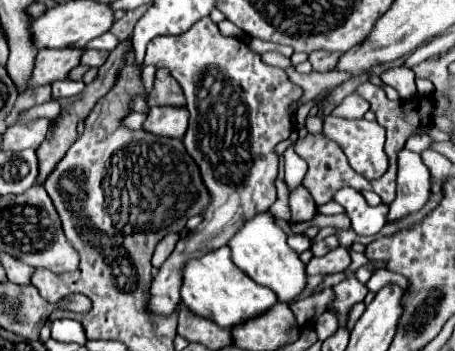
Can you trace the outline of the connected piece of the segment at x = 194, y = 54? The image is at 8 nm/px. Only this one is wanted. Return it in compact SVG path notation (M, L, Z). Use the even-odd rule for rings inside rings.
M210 17L198 19L182 35L154 37L148 43L144 65L156 65L158 69L166 67L184 89L186 107L190 111L184 145L200 167L202 181L212 195L208 209L202 213L204 221L200 227L176 243L172 255L152 279L146 311L168 317L180 303L178 289L184 263L226 245L246 219L268 211L276 201L276 145L294 131L292 105L300 101L304 91L290 83L282 69L262 63L260 55L242 39L224 37ZM196 237L200 237L200 241Z

